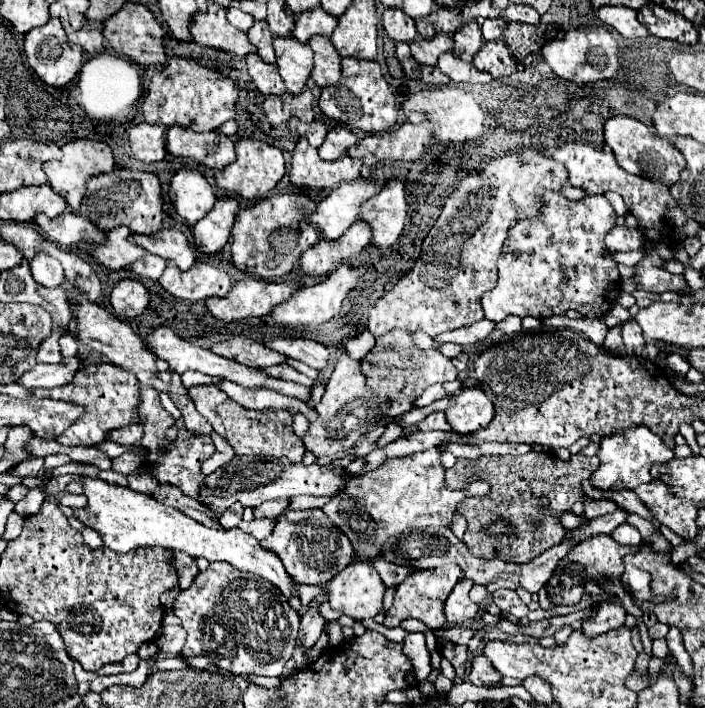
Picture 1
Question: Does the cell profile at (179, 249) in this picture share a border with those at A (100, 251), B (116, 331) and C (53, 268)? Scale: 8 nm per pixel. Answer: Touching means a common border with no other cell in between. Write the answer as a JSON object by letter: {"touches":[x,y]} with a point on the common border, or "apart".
{"A":{"touches":[136,244]},"B":"apart","C":"apart"}

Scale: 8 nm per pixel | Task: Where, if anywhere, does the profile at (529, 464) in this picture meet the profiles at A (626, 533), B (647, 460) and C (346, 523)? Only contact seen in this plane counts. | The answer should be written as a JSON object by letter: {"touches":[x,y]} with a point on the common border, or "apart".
{"A":"apart","B":{"touches":[598,460]},"C":{"touches":[446,482]}}

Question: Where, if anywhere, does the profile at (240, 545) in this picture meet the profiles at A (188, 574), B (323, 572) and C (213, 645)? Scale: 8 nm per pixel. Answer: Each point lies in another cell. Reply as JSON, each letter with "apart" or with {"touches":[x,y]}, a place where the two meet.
{"A":{"touches":[184,553]},"B":{"touches":[280,561]},"C":{"touches":[254,574]}}

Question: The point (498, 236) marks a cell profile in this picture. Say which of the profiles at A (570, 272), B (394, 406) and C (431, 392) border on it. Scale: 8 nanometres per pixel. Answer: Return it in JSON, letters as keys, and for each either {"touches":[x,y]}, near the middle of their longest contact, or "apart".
{"A":{"touches":[506,239]},"B":{"touches":[393,330]},"C":"apart"}

